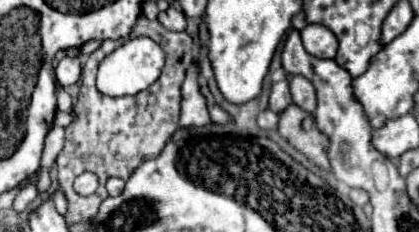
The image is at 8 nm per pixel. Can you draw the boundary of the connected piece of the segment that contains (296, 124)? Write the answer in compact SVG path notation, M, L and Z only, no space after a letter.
M289 105L279 115L279 135L287 139L297 151L301 151L311 163L321 169L329 169L327 163L327 137L317 129L311 113L297 105Z

